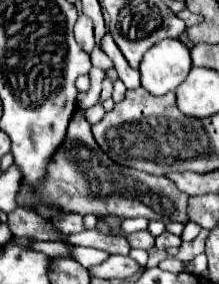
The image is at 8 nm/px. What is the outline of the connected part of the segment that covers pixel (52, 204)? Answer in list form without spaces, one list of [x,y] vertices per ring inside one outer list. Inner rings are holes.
[[[74,115],[68,125],[68,133],[64,143],[52,155],[52,163],[48,163],[48,179],[44,179],[44,187],[38,191],[40,195],[40,215],[50,217],[56,211],[68,211],[78,215],[108,215],[114,213],[122,219],[130,217],[146,217],[152,221],[162,221],[164,225],[180,221],[186,223],[186,205],[188,195],[176,189],[176,185],[168,177],[146,175],[142,171],[122,167],[114,163],[94,141],[92,131],[84,115]]]

